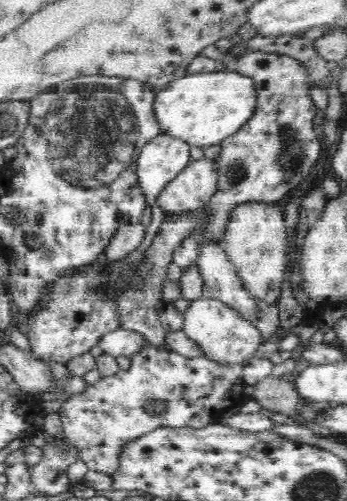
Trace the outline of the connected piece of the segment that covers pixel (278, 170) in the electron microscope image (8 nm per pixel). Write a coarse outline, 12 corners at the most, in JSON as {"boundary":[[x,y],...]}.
{"boundary":[[256,51],[186,74],[251,79],[253,116],[219,144],[216,191],[173,254],[197,269],[233,212],[318,186],[325,143],[307,72]]}

